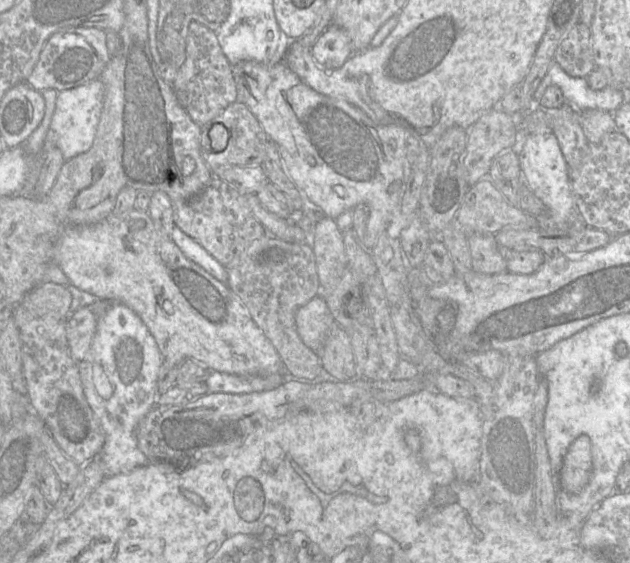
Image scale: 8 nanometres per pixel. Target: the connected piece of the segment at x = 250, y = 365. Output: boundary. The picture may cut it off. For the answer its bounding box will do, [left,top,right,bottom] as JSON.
[54,207,285,376]

